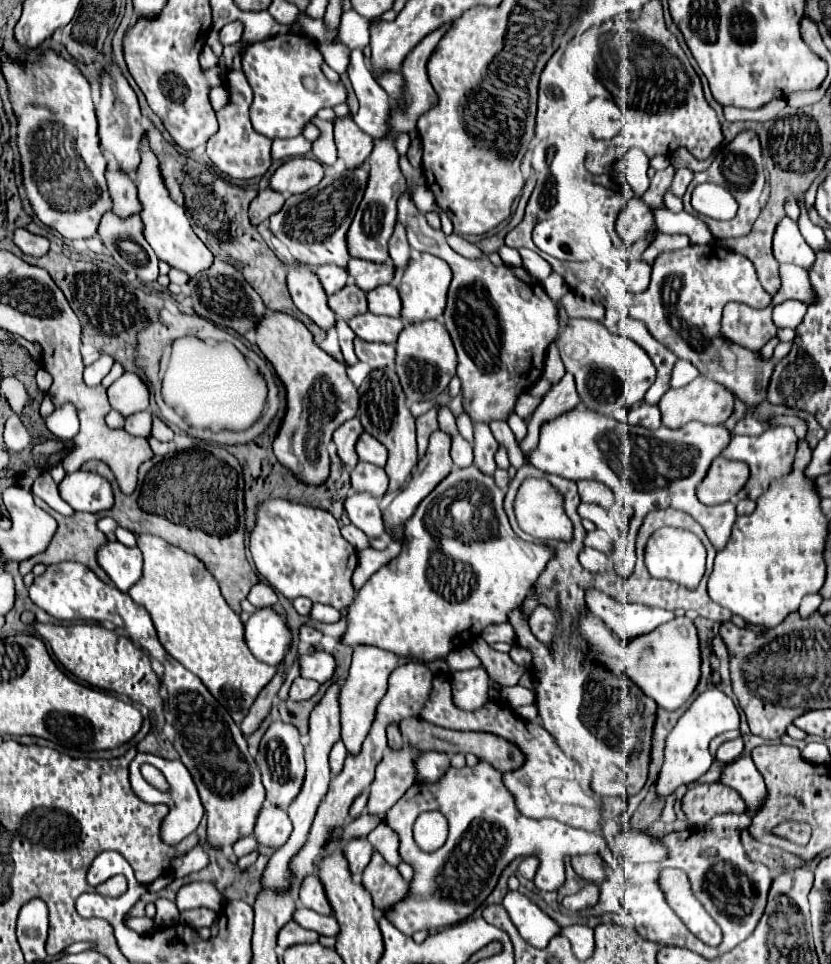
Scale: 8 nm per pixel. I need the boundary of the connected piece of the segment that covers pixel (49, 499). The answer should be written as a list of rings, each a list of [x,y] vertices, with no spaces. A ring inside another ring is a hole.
[[[41,474],[41,476],[35,480],[35,484],[33,484],[31,490],[33,490],[33,496],[45,500],[45,502],[47,502],[53,510],[57,510],[59,514],[71,516],[71,514],[75,512],[65,500],[61,500],[59,490],[57,490],[57,484],[53,482],[53,478],[51,478],[49,474]]]

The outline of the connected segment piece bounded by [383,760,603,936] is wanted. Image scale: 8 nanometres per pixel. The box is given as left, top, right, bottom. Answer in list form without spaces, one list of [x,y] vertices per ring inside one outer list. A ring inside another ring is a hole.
[[[483,760],[475,768],[449,768],[437,784],[413,784],[387,812],[385,822],[399,832],[399,854],[415,872],[409,894],[383,910],[389,922],[405,936],[413,936],[417,930],[453,926],[469,918],[491,894],[503,868],[517,856],[537,856],[541,866],[533,878],[535,886],[545,892],[558,892],[565,880],[563,858],[595,854],[603,842],[593,832],[577,830],[557,820],[529,820],[523,816],[503,786],[501,772]],[[429,810],[441,812],[449,822],[449,838],[435,852],[423,852],[413,840],[417,816]]]

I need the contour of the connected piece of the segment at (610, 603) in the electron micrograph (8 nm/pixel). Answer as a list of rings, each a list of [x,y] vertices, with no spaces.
[[[589,590],[585,602],[589,610],[593,610],[593,614],[597,614],[597,618],[601,618],[623,642],[629,642],[639,634],[651,632],[659,624],[675,618],[669,610],[617,602],[617,598],[601,590]]]

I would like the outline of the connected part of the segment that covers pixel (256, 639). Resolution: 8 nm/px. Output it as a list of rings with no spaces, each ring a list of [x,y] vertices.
[[[263,608],[251,614],[247,620],[245,642],[259,662],[277,666],[285,658],[291,644],[291,634],[279,614],[275,614],[271,608]]]

